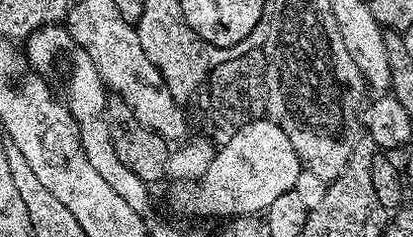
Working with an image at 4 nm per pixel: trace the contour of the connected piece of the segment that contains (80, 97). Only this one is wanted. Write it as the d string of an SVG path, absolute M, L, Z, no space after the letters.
M61 23L45 24L43 28L34 31L24 42L24 55L27 65L30 66L46 64L53 52L64 51L70 52L68 107L78 126L80 142L84 146L84 155L87 156L88 163L96 169L100 178L104 178L104 182L108 182L108 186L112 186L112 190L116 190L116 194L120 194L120 198L124 198L124 202L128 202L128 206L132 206L132 210L141 214L148 213L151 189L143 180L136 178L136 174L132 174L132 170L128 170L128 166L124 166L124 162L120 162L120 158L116 158L116 148L112 146L112 134L110 133L110 116L106 112L108 90L102 83L92 58L88 58L85 50L78 46L77 42L71 38L70 31Z

